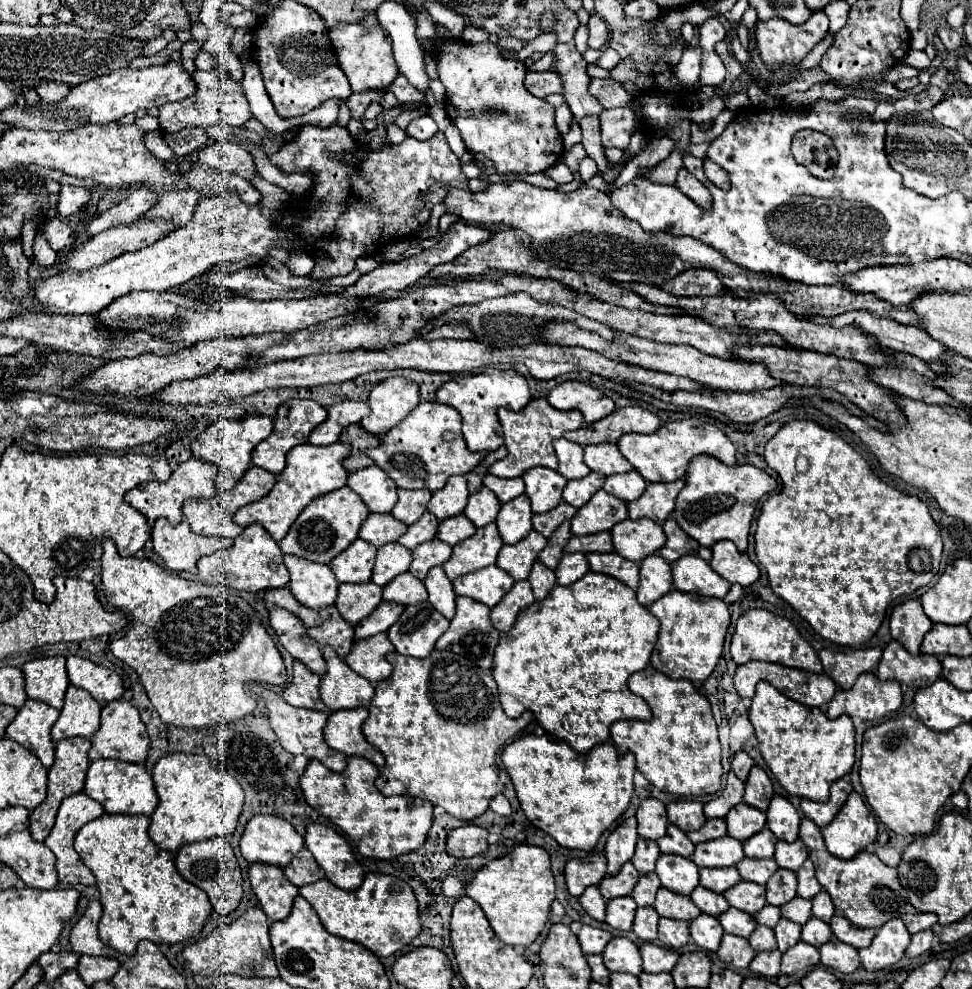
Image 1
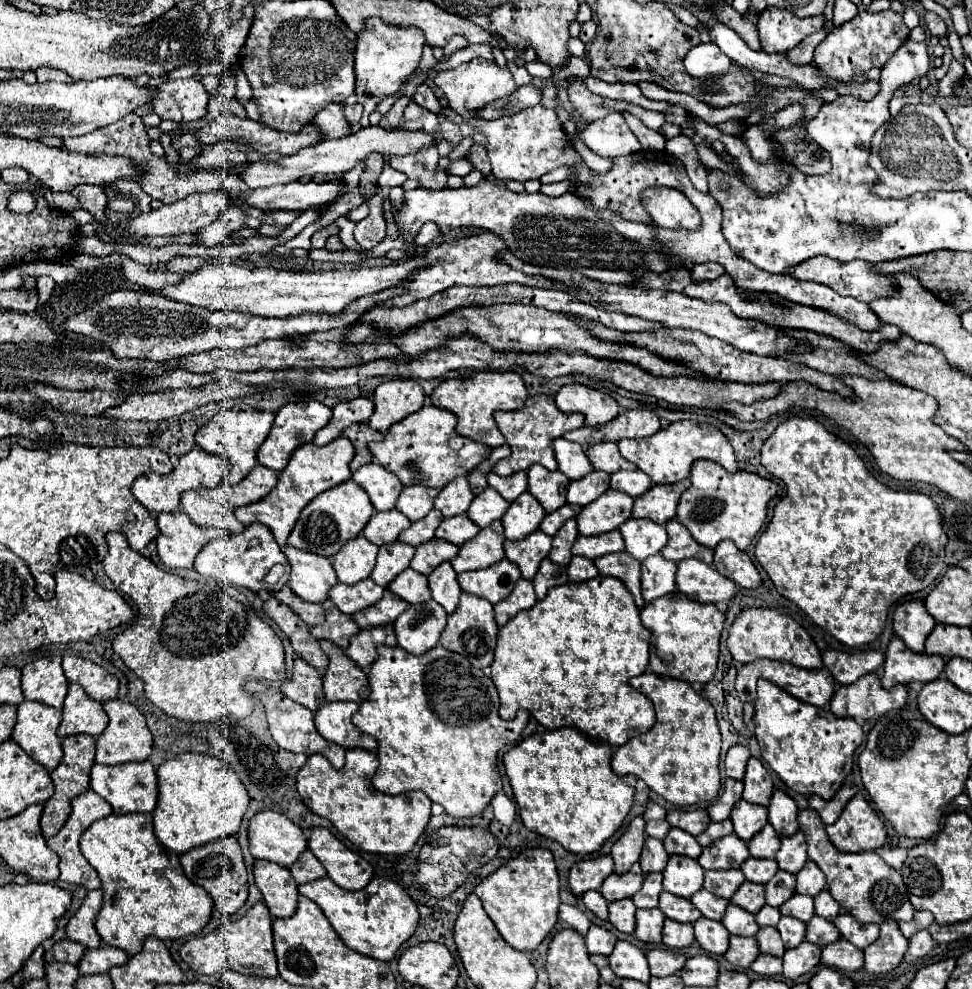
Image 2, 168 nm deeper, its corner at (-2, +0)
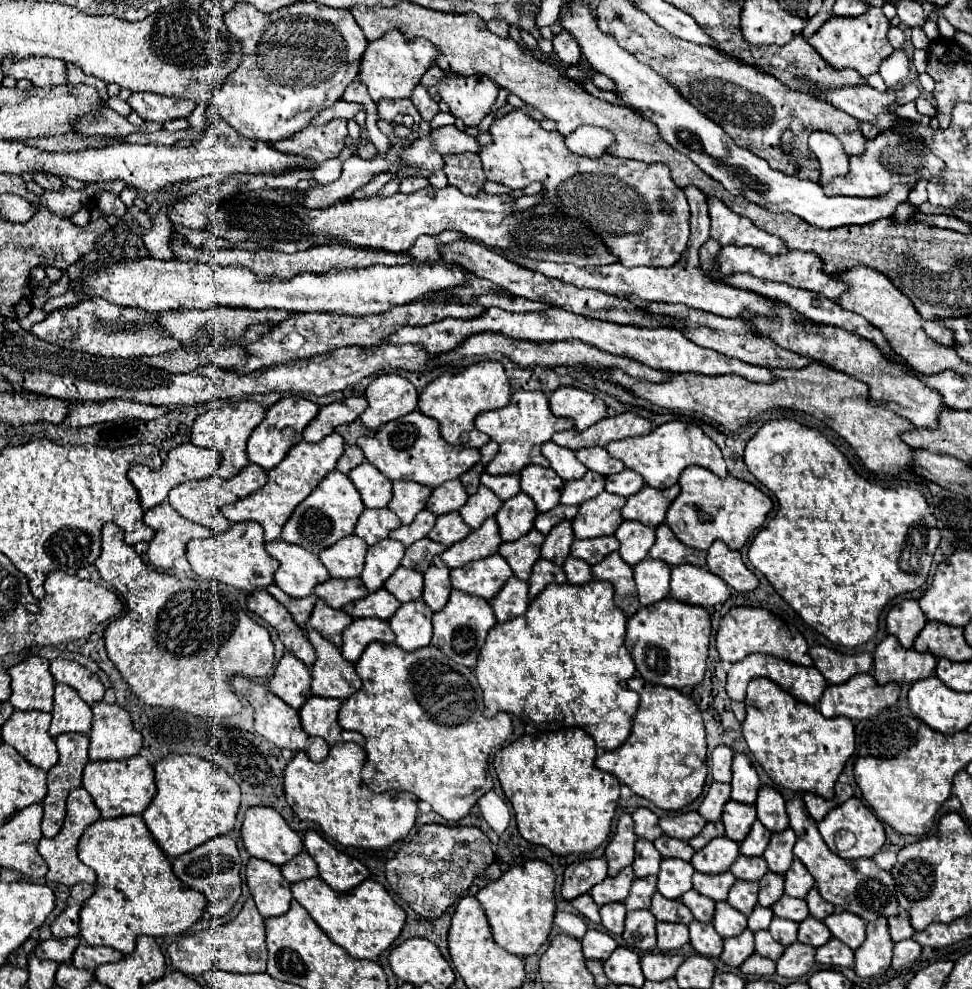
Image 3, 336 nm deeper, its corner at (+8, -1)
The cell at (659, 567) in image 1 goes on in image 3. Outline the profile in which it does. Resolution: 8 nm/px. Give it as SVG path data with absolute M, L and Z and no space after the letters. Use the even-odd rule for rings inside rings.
M644 558L634 566L634 580L638 586L638 602L652 606L670 594L670 566L662 560Z

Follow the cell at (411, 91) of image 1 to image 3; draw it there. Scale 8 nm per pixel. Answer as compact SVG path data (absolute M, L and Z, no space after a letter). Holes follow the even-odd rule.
M418 86L418 88L414 90L412 102L416 104L416 108L418 108L422 120L426 120L426 122L430 122L430 120L440 112L438 100L434 100L434 98L428 94L428 90L426 90L424 86Z

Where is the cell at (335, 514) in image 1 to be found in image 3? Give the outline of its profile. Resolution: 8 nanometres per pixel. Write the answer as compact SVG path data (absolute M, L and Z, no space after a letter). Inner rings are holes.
M332 470L322 478L322 482L314 488L314 492L298 504L296 512L284 524L280 538L318 554L320 550L332 546L340 538L350 536L354 532L356 520L362 514L362 510L364 510L364 504L362 504L360 492L352 484L352 480L346 474Z

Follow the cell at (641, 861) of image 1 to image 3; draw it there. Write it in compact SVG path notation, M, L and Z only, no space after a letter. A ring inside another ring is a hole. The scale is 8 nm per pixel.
M638 840L636 842L636 860L632 864L634 868L634 874L636 878L642 878L642 876L656 876L658 870L660 870L660 862L662 862L662 856L660 852L654 848L654 844L650 840Z

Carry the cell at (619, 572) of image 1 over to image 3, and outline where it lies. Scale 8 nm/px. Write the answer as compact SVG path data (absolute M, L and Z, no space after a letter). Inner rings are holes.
M612 552L610 556L606 556L602 562L592 566L594 578L596 580L608 580L614 586L614 602L618 608L622 608L622 612L626 616L632 616L634 612L638 612L640 604L636 602L636 584L632 578L632 566L628 566L618 552ZM630 594L634 600L632 604L624 602L624 596Z

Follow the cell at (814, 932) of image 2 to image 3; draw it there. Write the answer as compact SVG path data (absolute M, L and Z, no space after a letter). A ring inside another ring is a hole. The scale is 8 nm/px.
M808 916L806 920L800 922L798 928L798 942L802 944L810 944L814 948L820 948L822 944L826 944L832 938L830 930L826 928L826 924L814 916Z

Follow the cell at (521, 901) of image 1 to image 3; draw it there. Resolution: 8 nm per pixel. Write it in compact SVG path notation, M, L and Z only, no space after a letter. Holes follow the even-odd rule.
M528 860L526 864L518 864L512 870L508 870L500 880L486 884L476 894L478 902L484 904L484 910L498 946L522 958L538 952L538 948L550 936L552 920L556 914L554 882L556 882L556 876L546 862Z

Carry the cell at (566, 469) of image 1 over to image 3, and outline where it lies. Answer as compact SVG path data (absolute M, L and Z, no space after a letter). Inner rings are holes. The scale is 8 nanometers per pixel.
M546 442L542 446L542 454L544 458L550 462L550 468L562 478L562 480L574 480L574 478L582 478L588 468L582 466L582 462L578 462L576 454L568 448L560 448L554 442Z

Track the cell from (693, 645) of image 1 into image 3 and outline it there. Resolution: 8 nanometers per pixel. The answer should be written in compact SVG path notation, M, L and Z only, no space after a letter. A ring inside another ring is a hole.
M664 598L654 606L640 608L628 618L626 650L630 652L640 676L652 684L686 688L702 682L708 658L710 614L702 606L682 604L674 598Z

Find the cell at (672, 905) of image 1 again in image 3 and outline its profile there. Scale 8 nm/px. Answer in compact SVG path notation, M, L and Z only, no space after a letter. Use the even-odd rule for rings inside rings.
M660 892L652 896L652 906L650 912L656 916L656 920L664 922L680 922L680 924L690 924L694 920L692 912L680 902L680 900L668 900Z

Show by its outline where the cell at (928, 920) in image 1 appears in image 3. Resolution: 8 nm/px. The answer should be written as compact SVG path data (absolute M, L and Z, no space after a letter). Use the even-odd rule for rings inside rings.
M900 910L896 916L890 916L888 918L888 926L890 926L892 942L900 942L900 940L912 938L912 934L914 934L914 928L910 924L910 918L906 916L904 910Z

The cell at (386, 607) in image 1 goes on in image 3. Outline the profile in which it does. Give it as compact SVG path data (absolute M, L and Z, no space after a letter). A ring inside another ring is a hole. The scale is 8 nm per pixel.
M384 588L376 590L374 594L368 594L366 598L362 600L356 600L356 602L350 602L346 604L342 610L346 614L350 614L352 618L364 618L364 616L374 616L374 618L382 618L382 620L388 620L392 618L392 614L400 608L400 602L390 594L386 592Z

